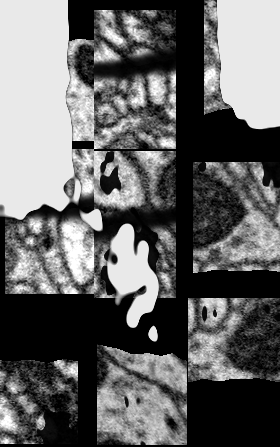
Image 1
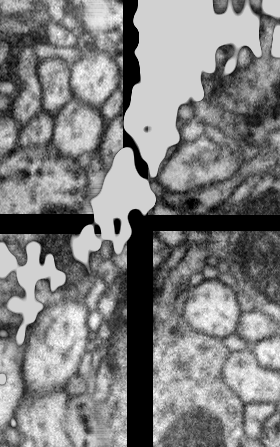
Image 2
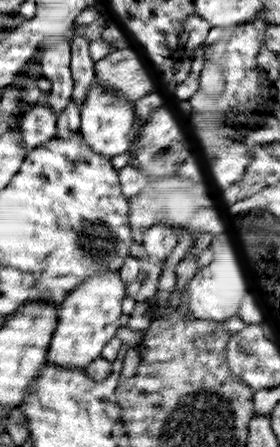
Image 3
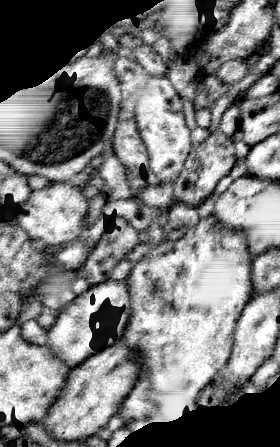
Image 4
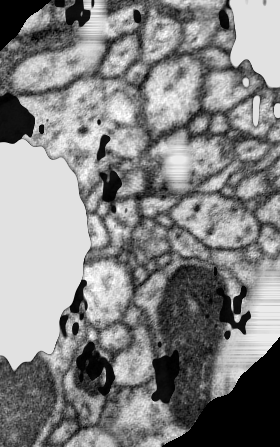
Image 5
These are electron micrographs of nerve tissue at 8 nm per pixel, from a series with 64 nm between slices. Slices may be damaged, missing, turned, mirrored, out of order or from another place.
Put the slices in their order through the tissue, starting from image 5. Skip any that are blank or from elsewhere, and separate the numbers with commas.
5, 4, 3, 2, 1

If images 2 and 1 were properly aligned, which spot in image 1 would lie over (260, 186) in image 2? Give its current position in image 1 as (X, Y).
(249, 201)

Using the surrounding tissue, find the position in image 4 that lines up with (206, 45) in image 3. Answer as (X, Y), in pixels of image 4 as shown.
(278, 54)

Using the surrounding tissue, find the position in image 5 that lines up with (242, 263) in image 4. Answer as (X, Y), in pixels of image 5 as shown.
(103, 92)

